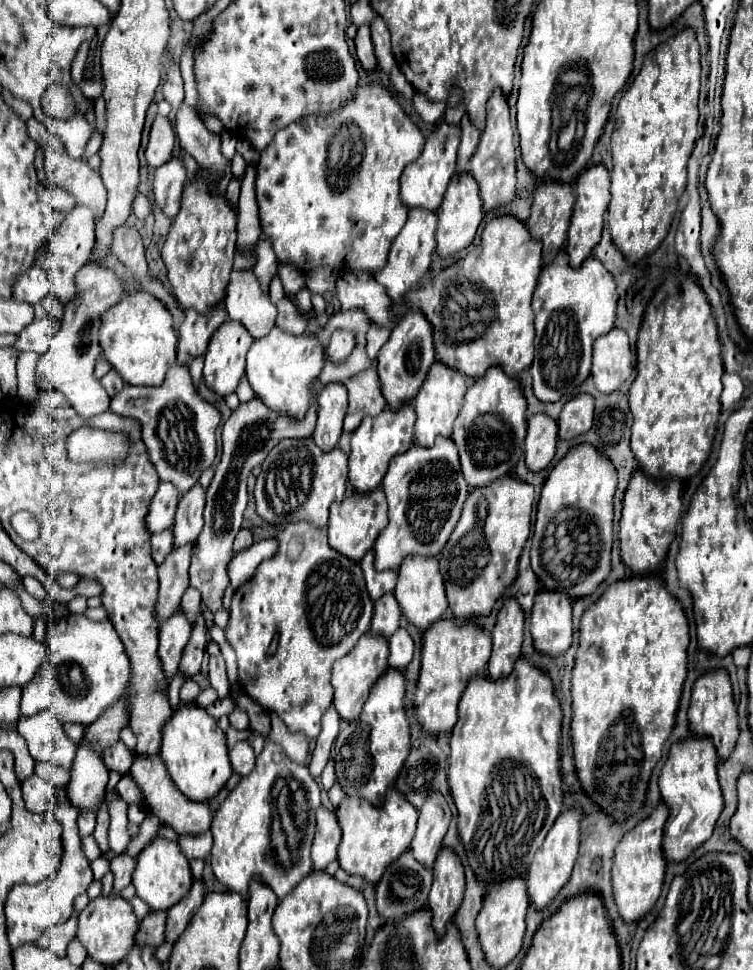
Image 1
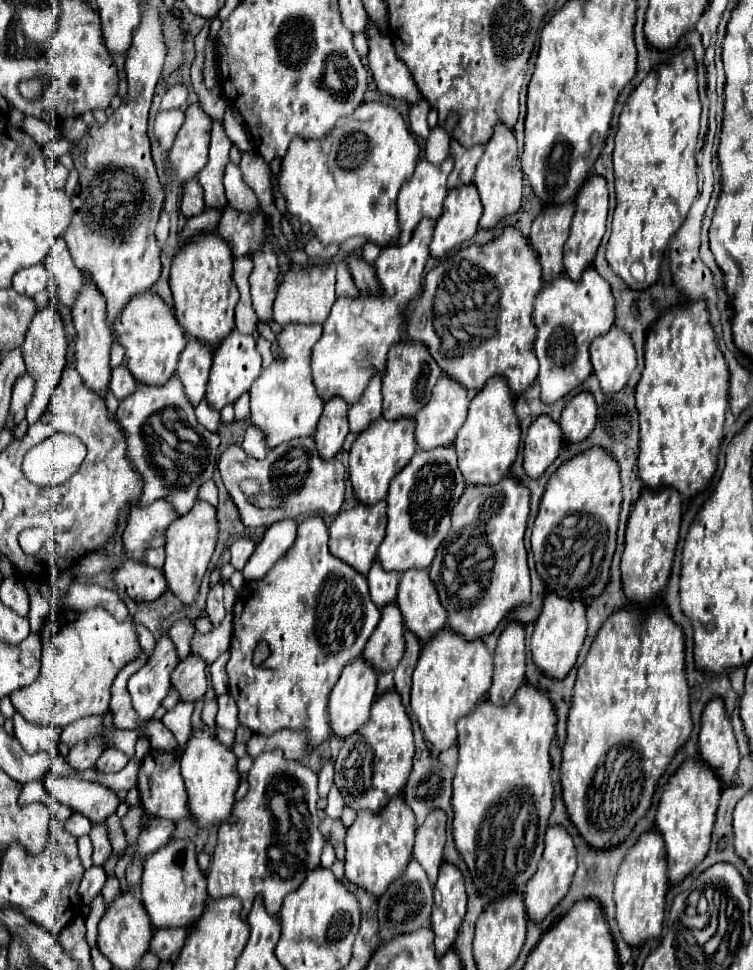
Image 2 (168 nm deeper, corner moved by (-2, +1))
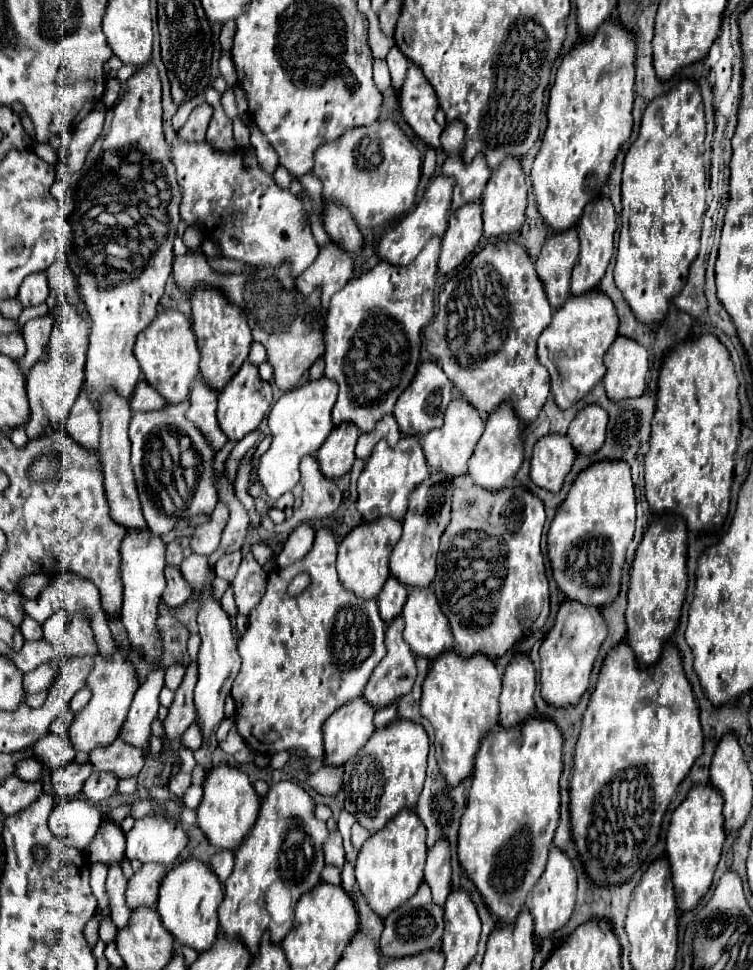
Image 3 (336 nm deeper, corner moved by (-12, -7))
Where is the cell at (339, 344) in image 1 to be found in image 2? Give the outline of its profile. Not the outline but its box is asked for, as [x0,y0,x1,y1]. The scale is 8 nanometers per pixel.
[311,218,435,402]

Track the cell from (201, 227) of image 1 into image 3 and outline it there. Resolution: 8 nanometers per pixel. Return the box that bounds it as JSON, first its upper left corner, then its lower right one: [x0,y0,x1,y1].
[191,290,251,390]

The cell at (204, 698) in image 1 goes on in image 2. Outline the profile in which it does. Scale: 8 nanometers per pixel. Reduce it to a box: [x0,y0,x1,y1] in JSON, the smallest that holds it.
[161,702,193,746]

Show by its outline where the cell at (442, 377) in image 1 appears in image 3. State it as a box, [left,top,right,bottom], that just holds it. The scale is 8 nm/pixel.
[421,398,483,478]

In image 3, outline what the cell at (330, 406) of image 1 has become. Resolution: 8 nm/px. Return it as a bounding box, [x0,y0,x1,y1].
[319,424,359,480]

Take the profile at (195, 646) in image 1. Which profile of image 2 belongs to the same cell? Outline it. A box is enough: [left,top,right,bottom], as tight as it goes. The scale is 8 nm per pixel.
[171,654,207,702]

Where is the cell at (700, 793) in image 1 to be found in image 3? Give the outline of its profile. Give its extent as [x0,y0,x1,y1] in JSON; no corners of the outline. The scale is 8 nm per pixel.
[665,786,725,912]

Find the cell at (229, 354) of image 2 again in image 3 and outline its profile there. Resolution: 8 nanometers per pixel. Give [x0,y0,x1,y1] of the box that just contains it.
[217,362,271,442]

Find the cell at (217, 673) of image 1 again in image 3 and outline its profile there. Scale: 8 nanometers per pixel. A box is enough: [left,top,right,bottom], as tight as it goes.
[231,530,385,760]

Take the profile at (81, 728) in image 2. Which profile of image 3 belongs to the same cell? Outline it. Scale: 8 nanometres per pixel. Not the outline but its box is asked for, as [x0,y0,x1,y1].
[89,738,145,778]

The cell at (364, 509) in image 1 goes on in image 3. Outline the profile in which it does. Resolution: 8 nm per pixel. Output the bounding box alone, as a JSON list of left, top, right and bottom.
[337,516,401,598]

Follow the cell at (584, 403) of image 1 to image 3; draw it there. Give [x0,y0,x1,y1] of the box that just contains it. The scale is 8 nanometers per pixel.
[567,404,609,456]

